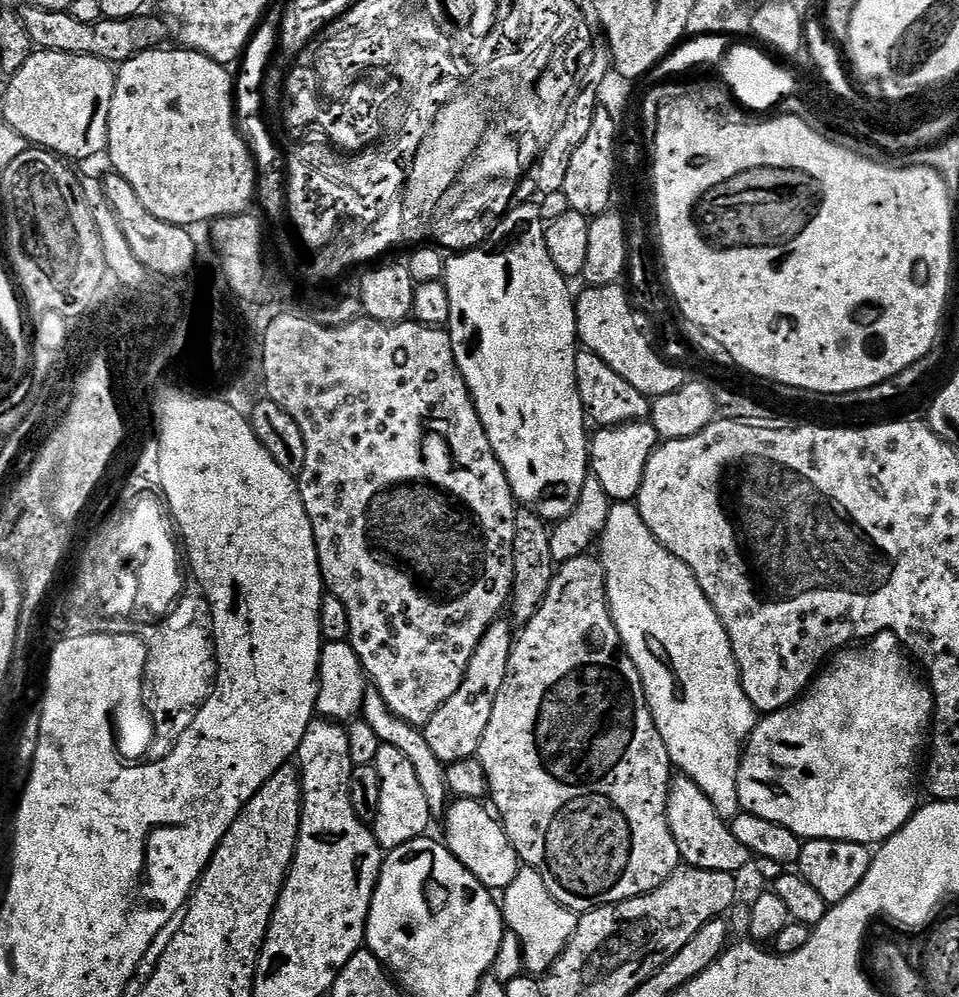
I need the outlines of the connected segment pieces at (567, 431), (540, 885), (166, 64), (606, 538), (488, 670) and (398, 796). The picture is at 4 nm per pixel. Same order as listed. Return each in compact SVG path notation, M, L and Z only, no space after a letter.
M535 203L520 204L513 207L499 221L500 244L493 248L484 249L477 246L471 250L461 251L447 257L448 265L444 271L444 285L450 294L450 318L446 325L446 331L454 358L460 367L462 378L466 382L472 401L476 403L478 418L486 430L486 438L490 438L490 446L506 474L506 478L512 487L512 495L521 505L531 508L545 522L559 522L569 516L578 504L578 498L582 494L582 486L590 480L590 461L588 458L588 446L590 443L589 429L584 429L586 417L582 398L576 389L576 353L578 351L578 337L576 335L576 306L573 293L568 293L569 281L560 273L558 266L554 266L554 258L550 258L550 250L546 250L546 238L544 230L545 220L540 217L540 209Z
M527 866L521 867L517 877L503 890L502 911L507 931L513 932L520 940L525 969L532 974L547 973L570 942L576 929L577 913L559 904L554 894L546 890L542 874Z
M167 47L152 48L149 52L139 52L119 65L116 72L116 89L113 101L110 102L108 122L108 147L107 158L112 159L111 166L114 172L121 175L133 187L133 193L137 195L138 201L155 218L164 223L177 224L181 226L193 226L200 224L203 220L215 222L221 217L239 216L247 213L253 207L254 197L258 192L258 179L256 171L258 165L253 157L252 150L247 140L238 131L238 117L234 107L234 76L225 65L214 62L209 56L195 50L180 50L184 52L167 52Z
M613 503L606 518L604 534L598 541L599 548L598 559L604 565L608 591L608 609L620 635L620 643L642 678L652 711L652 723L658 726L662 742L666 742L668 756L673 765L683 775L689 776L710 802L714 802L721 816L731 818L738 811L740 757L749 736L756 729L758 713L750 698L746 698L746 690L742 690L730 638L694 574L656 541L635 503Z
M504 618L495 620L478 642L478 648L466 666L462 686L454 690L454 698L450 698L450 702L442 702L442 706L438 706L438 714L434 714L434 718L424 725L422 731L426 742L430 742L430 750L434 750L445 766L459 760L473 759L479 753L480 739L482 734L486 734L490 714L494 714L494 702L502 690L502 682L506 682L513 643L513 625Z
M381 744L375 765L378 778L382 778L382 798L378 802L374 831L380 847L391 850L425 835L429 831L428 823L433 823L434 817L426 802L426 793L418 783L414 766L407 760L406 754L402 754L402 750L394 750L394 746Z

